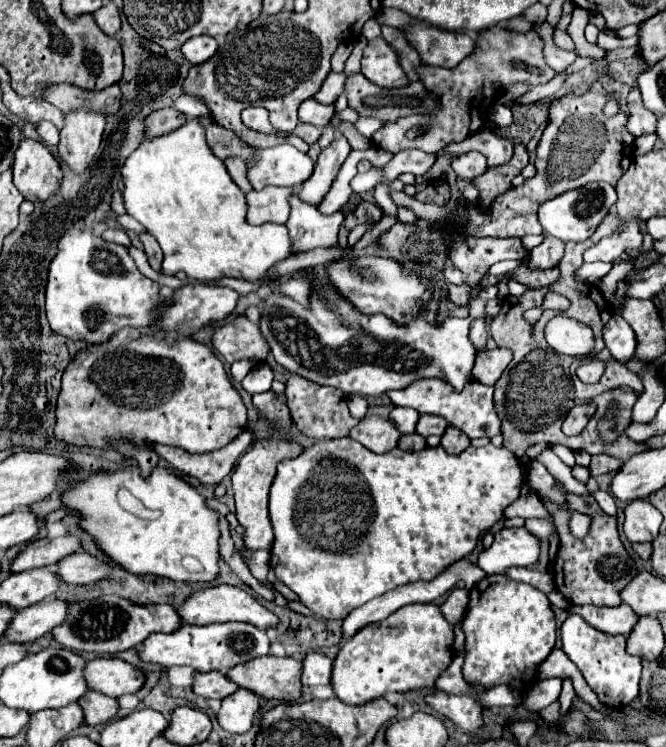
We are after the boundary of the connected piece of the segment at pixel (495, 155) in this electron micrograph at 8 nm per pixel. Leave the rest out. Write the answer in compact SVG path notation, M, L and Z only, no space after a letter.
M482 128L482 130L476 132L476 136L470 136L468 140L462 140L462 142L456 142L456 144L448 144L444 150L452 156L464 154L464 152L470 152L470 150L478 150L486 156L488 166L500 166L500 164L506 164L512 158L514 142L510 138L492 134L488 128Z

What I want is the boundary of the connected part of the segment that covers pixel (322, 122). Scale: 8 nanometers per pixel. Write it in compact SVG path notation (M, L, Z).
M314 98L302 102L300 108L298 108L298 120L304 122L304 124L318 126L318 128L326 126L330 122L332 114L334 114L334 106L322 106Z

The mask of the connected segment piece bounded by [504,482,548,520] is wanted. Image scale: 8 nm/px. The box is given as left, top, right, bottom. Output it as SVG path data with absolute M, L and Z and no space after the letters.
M524 482L522 496L504 510L504 516L506 516L506 519L522 516L526 520L538 518L538 516L548 516L548 512L546 512L546 508L541 501L538 500L538 496L528 488L528 482Z

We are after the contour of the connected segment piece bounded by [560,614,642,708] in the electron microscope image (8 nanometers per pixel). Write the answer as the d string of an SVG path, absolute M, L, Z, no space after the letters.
M570 614L562 628L562 650L566 656L580 668L588 686L598 694L600 702L612 708L626 708L636 696L640 688L640 672L642 664L638 656L626 654L626 638L624 636L610 636L592 626L588 626L580 616Z

